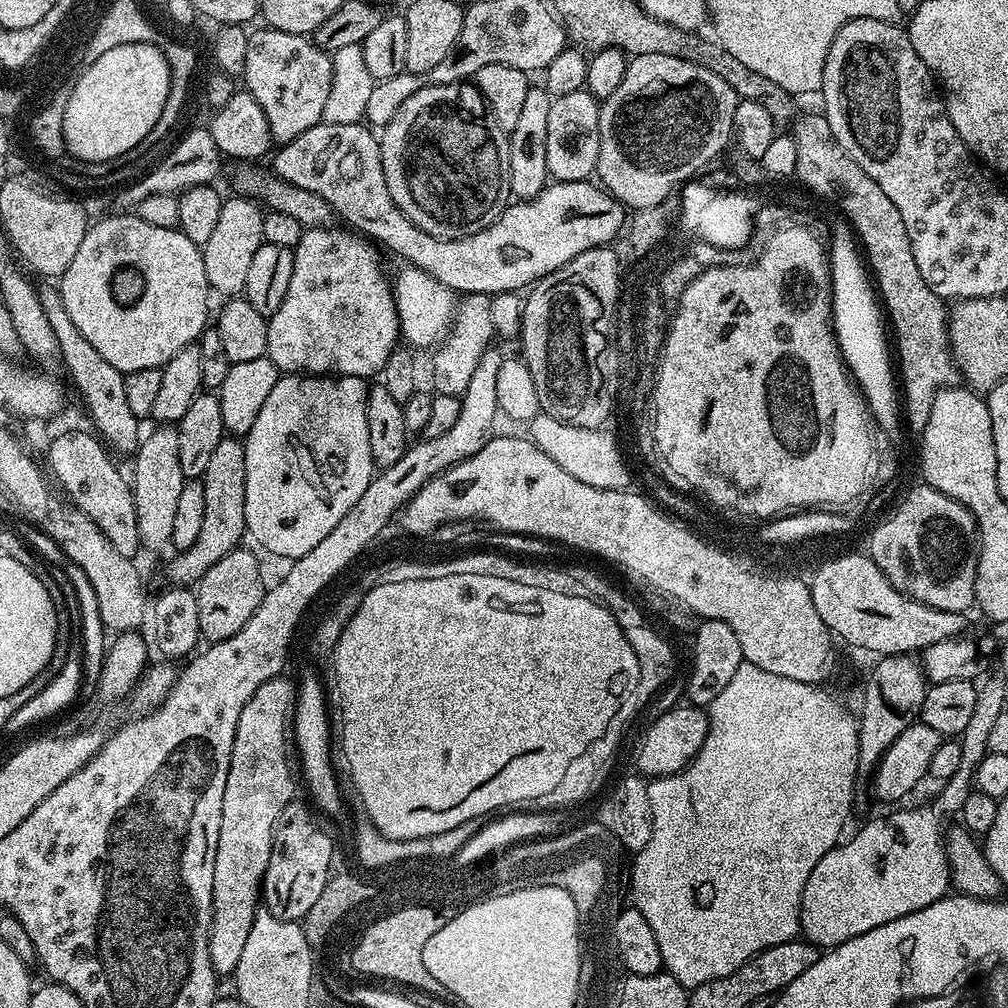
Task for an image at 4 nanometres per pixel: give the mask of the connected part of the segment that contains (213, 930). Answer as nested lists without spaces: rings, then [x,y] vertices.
[[[277,678],[275,680],[267,680],[262,686],[258,686],[258,690],[254,690],[254,698],[250,698],[250,702],[246,702],[242,714],[238,718],[238,730],[234,734],[234,746],[230,754],[230,770],[226,778],[226,794],[222,794],[222,826],[218,830],[218,850],[214,854],[214,892],[212,894],[212,925],[210,926],[210,938],[208,945],[210,946],[210,962],[214,966],[217,977],[231,977],[235,973],[238,966],[238,958],[242,958],[242,949],[246,946],[246,937],[250,935],[250,926],[254,926],[254,918],[258,911],[258,905],[262,900],[262,881],[264,871],[270,862],[270,850],[272,849],[272,835],[276,829],[278,818],[282,814],[282,810],[286,810],[286,806],[297,795],[296,784],[298,788],[298,776],[288,765],[288,748],[290,752],[290,725],[293,715],[296,711],[296,684],[293,681],[284,680],[285,678]]]

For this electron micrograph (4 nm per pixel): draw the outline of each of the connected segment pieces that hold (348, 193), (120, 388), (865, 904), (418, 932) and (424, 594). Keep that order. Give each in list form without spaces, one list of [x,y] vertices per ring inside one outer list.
[[[321,122],[310,126],[306,134],[298,134],[298,138],[294,138],[289,144],[279,145],[278,151],[280,153],[270,163],[271,171],[276,175],[294,186],[302,186],[302,190],[310,190],[326,198],[333,213],[339,219],[341,216],[345,225],[371,238],[377,245],[385,244],[411,267],[420,268],[457,294],[482,294],[491,298],[498,292],[520,292],[541,280],[543,276],[549,276],[578,254],[591,248],[611,245],[626,227],[626,209],[611,192],[595,183],[592,185],[588,180],[561,180],[549,183],[533,200],[509,203],[504,213],[490,226],[469,236],[447,240],[441,236],[426,234],[426,230],[414,226],[414,222],[406,218],[394,198],[390,198],[390,186],[386,186],[386,174],[382,174],[380,141],[371,127],[363,123]]]
[[[41,291],[40,301],[46,319],[50,321],[50,327],[54,330],[54,338],[58,338],[59,363],[64,363],[64,368],[72,378],[73,384],[80,391],[80,396],[84,399],[84,406],[97,428],[95,431],[98,433],[99,439],[113,453],[135,453],[136,449],[140,447],[142,439],[142,431],[140,432],[142,420],[141,417],[130,411],[130,405],[126,399],[125,373],[110,366],[110,362],[106,362],[106,358],[102,358],[102,354],[98,354],[98,350],[94,350],[93,344],[83,336],[82,330],[78,330],[78,326],[74,326],[74,321],[70,319],[70,313],[66,311],[66,302],[62,302],[59,291]]]
[[[988,680],[984,685],[981,683],[976,690],[970,728],[964,731],[962,737],[962,766],[958,766],[958,774],[954,774],[954,778],[943,781],[941,788],[944,789],[937,794],[936,801],[925,808],[904,808],[901,812],[892,812],[889,816],[880,816],[877,820],[870,821],[861,832],[853,834],[852,840],[845,839],[829,850],[822,862],[818,862],[814,870],[810,870],[810,878],[806,878],[800,903],[800,932],[803,939],[821,950],[836,948],[842,942],[850,942],[850,938],[858,938],[858,934],[866,934],[866,930],[874,930],[874,926],[894,922],[894,918],[902,918],[931,904],[940,903],[950,888],[948,855],[944,853],[945,833],[942,831],[945,827],[944,812],[959,813],[962,802],[966,802],[968,793],[973,791],[973,771],[989,753],[988,728],[994,726],[998,714],[1005,711],[1005,708],[1003,682]]]
[[[408,909],[407,912],[376,925],[376,928],[368,933],[367,939],[364,939],[356,954],[356,964],[360,964],[360,968],[364,968],[367,972],[384,973],[387,981],[392,976],[398,976],[397,985],[409,984],[410,987],[421,988],[432,996],[443,997],[444,989],[432,980],[428,972],[425,972],[422,966],[424,960],[418,955],[421,946],[426,946],[426,942],[430,942],[430,938],[434,938],[434,934],[438,934],[439,929],[437,916],[432,912]]]
[[[449,576],[449,577],[448,577],[448,580],[446,580],[446,579],[443,579],[443,578],[423,578],[423,579],[419,579],[419,580],[418,580],[418,582],[412,582],[412,581],[411,581],[411,580],[410,580],[410,581],[402,581],[402,582],[388,582],[388,583],[386,583],[386,585],[382,585],[382,584],[377,584],[377,583],[373,583],[373,584],[372,584],[372,585],[371,585],[371,587],[372,587],[372,589],[371,589],[371,588],[370,588],[370,587],[369,587],[369,588],[368,588],[368,589],[367,589],[367,591],[365,591],[365,594],[364,594],[364,597],[363,597],[363,598],[362,598],[362,602],[361,602],[361,603],[360,603],[360,605],[359,605],[359,606],[358,606],[358,610],[357,610],[357,611],[356,611],[356,613],[355,613],[355,614],[354,614],[354,618],[350,618],[350,622],[349,622],[349,623],[348,623],[348,625],[347,625],[347,626],[346,626],[346,630],[342,630],[342,638],[338,638],[338,642],[337,642],[337,643],[336,643],[336,645],[335,645],[335,646],[334,646],[334,650],[333,650],[333,651],[332,651],[332,654],[331,654],[331,657],[330,657],[330,663],[332,663],[332,676],[333,676],[333,678],[334,678],[334,679],[336,679],[336,696],[335,696],[335,692],[334,692],[334,704],[335,704],[335,707],[336,707],[336,704],[337,704],[337,706],[338,706],[338,707],[340,707],[340,728],[339,728],[339,724],[338,724],[338,752],[339,752],[339,755],[340,755],[340,752],[341,752],[341,754],[342,754],[342,755],[344,755],[344,760],[345,760],[345,762],[346,762],[346,763],[348,763],[348,772],[349,772],[349,774],[350,774],[350,775],[352,775],[352,784],[353,784],[353,786],[354,786],[354,787],[356,787],[356,792],[357,792],[357,794],[358,794],[358,795],[360,795],[360,800],[361,800],[361,802],[362,802],[362,803],[364,803],[364,808],[363,808],[363,811],[364,811],[364,812],[365,812],[365,813],[366,813],[366,815],[367,815],[367,816],[368,816],[368,817],[369,817],[369,819],[371,819],[371,820],[372,820],[372,822],[373,822],[373,825],[374,825],[374,826],[375,826],[375,827],[376,827],[376,828],[377,828],[377,829],[378,829],[378,831],[380,831],[380,832],[381,832],[381,834],[382,834],[382,835],[383,835],[383,836],[385,836],[385,837],[386,837],[386,838],[388,838],[388,839],[396,839],[396,840],[398,840],[398,839],[420,839],[420,838],[426,838],[426,837],[427,837],[427,836],[430,836],[430,835],[438,835],[438,834],[442,834],[442,832],[443,832],[443,831],[448,831],[448,830],[452,830],[452,829],[453,829],[453,828],[454,828],[454,827],[456,827],[456,826],[461,826],[461,824],[462,824],[462,822],[466,822],[466,820],[467,820],[467,819],[470,819],[470,818],[478,818],[478,816],[479,816],[479,815],[489,815],[489,814],[496,814],[496,813],[499,813],[499,812],[500,812],[500,811],[501,811],[501,810],[504,810],[504,809],[500,809],[500,810],[499,810],[499,808],[504,808],[504,807],[506,807],[506,806],[507,806],[507,804],[520,804],[520,805],[516,805],[516,806],[524,806],[524,805],[522,805],[522,804],[524,804],[524,803],[526,803],[526,802],[527,802],[527,800],[531,800],[531,802],[537,802],[537,801],[538,801],[538,800],[540,800],[540,799],[541,799],[541,798],[542,798],[542,797],[543,797],[543,796],[544,796],[544,795],[546,795],[546,794],[550,794],[550,792],[551,792],[551,790],[553,790],[553,788],[554,788],[554,786],[555,786],[555,785],[557,785],[557,783],[558,783],[558,782],[560,782],[560,781],[561,781],[561,779],[562,779],[562,776],[563,776],[563,774],[564,774],[564,773],[565,773],[565,771],[566,771],[566,766],[570,766],[570,762],[573,762],[573,760],[574,760],[574,758],[576,758],[576,757],[578,757],[578,756],[579,756],[579,755],[580,755],[580,754],[582,754],[582,752],[583,752],[583,751],[584,751],[584,750],[586,750],[586,748],[587,748],[587,747],[588,747],[588,746],[590,746],[590,744],[591,744],[591,743],[592,743],[592,742],[594,742],[594,740],[595,740],[595,739],[598,739],[598,738],[599,738],[599,737],[600,737],[600,736],[602,736],[602,734],[603,734],[603,732],[604,732],[604,731],[605,731],[605,730],[606,730],[606,728],[607,728],[607,726],[608,726],[608,725],[609,725],[609,724],[610,724],[610,720],[611,720],[611,719],[612,719],[612,717],[614,717],[614,714],[616,714],[616,713],[617,713],[617,711],[618,711],[618,708],[619,708],[619,707],[620,707],[620,706],[621,706],[621,705],[622,705],[622,702],[623,702],[623,701],[624,701],[624,700],[625,700],[625,699],[626,699],[626,698],[627,698],[627,696],[628,696],[628,695],[629,695],[629,694],[630,694],[630,693],[631,693],[631,692],[632,692],[632,691],[633,691],[633,690],[634,690],[634,688],[635,688],[635,684],[636,684],[636,683],[638,683],[638,682],[639,682],[639,680],[640,680],[640,663],[639,663],[639,662],[638,662],[638,657],[637,657],[637,656],[635,656],[635,654],[634,654],[634,650],[633,650],[633,649],[632,649],[632,648],[631,648],[631,647],[630,647],[630,642],[629,642],[629,641],[628,641],[628,634],[627,634],[627,631],[624,631],[624,629],[623,629],[623,628],[622,628],[622,626],[620,626],[620,625],[619,625],[619,624],[618,624],[618,622],[616,622],[616,621],[615,621],[615,618],[614,618],[614,614],[612,614],[612,613],[611,613],[611,612],[610,612],[610,610],[608,610],[608,609],[606,609],[606,608],[603,608],[603,606],[601,606],[601,605],[600,605],[600,604],[599,604],[599,603],[598,603],[598,602],[596,602],[596,601],[592,601],[592,600],[591,600],[591,601],[590,601],[590,602],[586,602],[586,601],[584,601],[584,600],[568,600],[568,596],[552,596],[552,592],[536,592],[536,588],[520,588],[520,584],[504,584],[504,580],[488,580],[488,579],[486,579],[486,578],[454,578],[454,577],[453,577],[453,576]]]

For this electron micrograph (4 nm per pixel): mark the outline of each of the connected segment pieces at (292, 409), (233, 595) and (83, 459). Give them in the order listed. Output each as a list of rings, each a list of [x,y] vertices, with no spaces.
[[[284,374],[270,390],[254,426],[243,437],[246,450],[247,531],[276,556],[295,558],[310,554],[362,498],[370,486],[374,465],[370,454],[370,430],[366,430],[369,385],[362,376],[335,374]]]
[[[247,546],[230,550],[226,558],[218,558],[218,562],[214,562],[214,566],[210,566],[206,574],[202,574],[194,591],[198,602],[201,637],[208,642],[230,638],[238,634],[238,630],[242,630],[246,622],[250,622],[254,610],[258,610],[264,597],[266,583],[264,584],[264,576],[260,573],[260,560]]]
[[[64,432],[61,436],[54,437],[48,444],[47,471],[53,481],[56,479],[58,483],[64,484],[64,492],[72,496],[68,498],[74,507],[82,510],[82,514],[86,514],[90,522],[94,522],[94,526],[98,526],[98,530],[102,530],[102,534],[114,542],[114,547],[121,554],[135,557],[142,545],[131,483],[126,479],[125,473],[123,476],[116,469],[109,449],[89,432]]]

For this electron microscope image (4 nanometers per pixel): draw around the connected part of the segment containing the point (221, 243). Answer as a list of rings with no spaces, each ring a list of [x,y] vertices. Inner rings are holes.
[[[232,194],[225,199],[216,229],[202,245],[202,266],[206,266],[206,282],[215,295],[217,292],[223,298],[236,298],[243,293],[250,261],[254,259],[258,246],[265,243],[262,234],[264,213],[265,209],[249,197]]]

